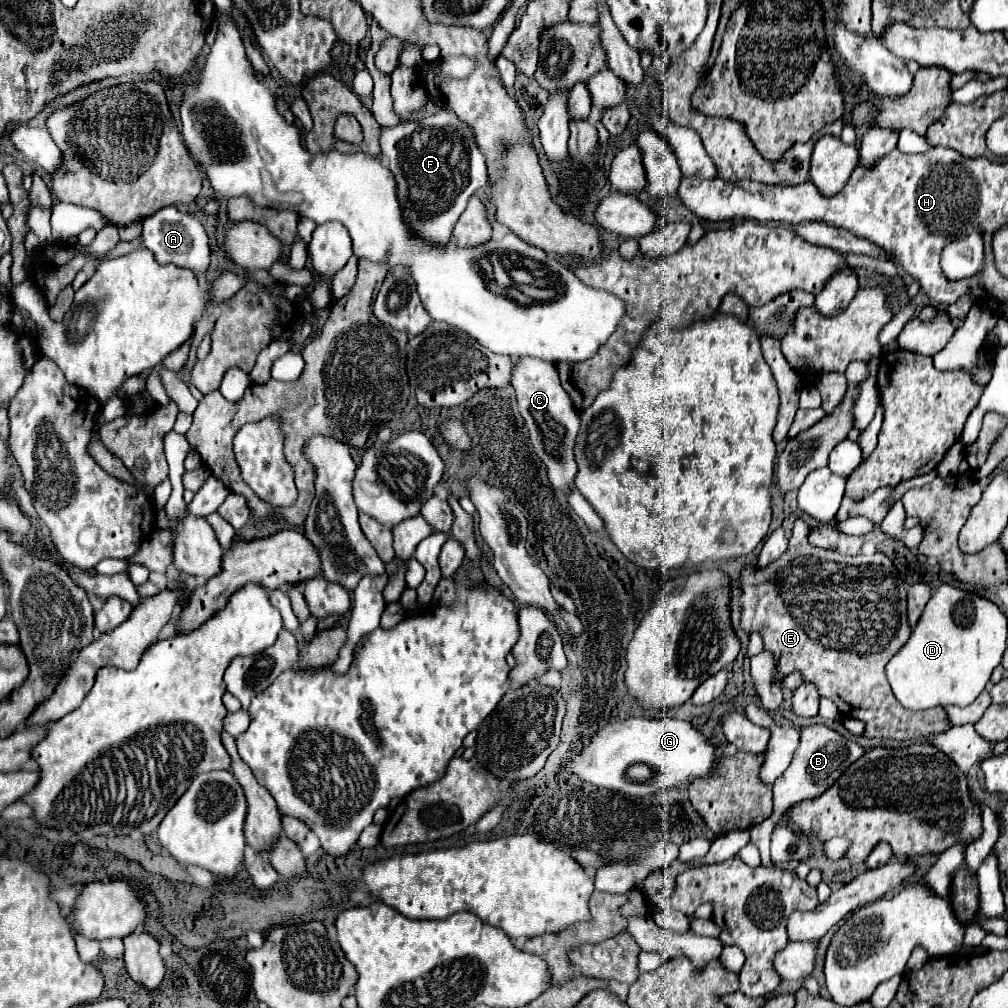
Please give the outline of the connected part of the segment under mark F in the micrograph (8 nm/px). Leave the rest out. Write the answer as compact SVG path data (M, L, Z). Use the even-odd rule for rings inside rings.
M442 109L422 121L404 121L396 127L382 127L380 149L398 181L398 199L402 201L410 229L428 241L448 243L468 199L488 183L486 159L478 153L470 129L458 125L458 117L454 117L450 109Z

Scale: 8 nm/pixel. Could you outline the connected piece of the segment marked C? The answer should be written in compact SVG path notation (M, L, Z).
M520 357L514 361L510 385L516 389L518 411L530 431L534 453L546 465L548 481L554 489L568 495L578 473L578 465L574 459L574 441L580 429L580 413L574 409L574 405L562 405L560 379L554 363L546 363L536 357Z

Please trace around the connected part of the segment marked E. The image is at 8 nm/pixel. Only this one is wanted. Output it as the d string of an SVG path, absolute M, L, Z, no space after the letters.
M798 519L786 553L774 565L768 569L748 567L742 573L744 629L762 633L764 649L776 659L780 679L798 671L802 681L814 683L818 693L832 699L840 713L862 721L864 737L904 741L948 731L952 723L942 707L906 711L886 681L886 663L910 637L906 585L892 561L884 553L876 553L868 565L816 561L816 549L808 543L808 527L804 519Z

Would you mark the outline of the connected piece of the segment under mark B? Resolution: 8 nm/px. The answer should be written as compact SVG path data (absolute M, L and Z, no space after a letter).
M810 725L800 731L800 743L794 751L790 767L778 777L778 781L774 781L774 787L772 787L774 813L762 823L753 825L749 829L752 843L756 843L760 849L762 865L772 867L772 861L770 861L771 834L775 825L780 822L782 815L790 807L794 807L806 799L820 797L826 789L830 789L836 783L836 779L842 775L844 769L848 769L856 759L862 757L862 753L864 753L864 749L858 743L844 741L840 733L836 733L834 729L830 729L826 725Z

